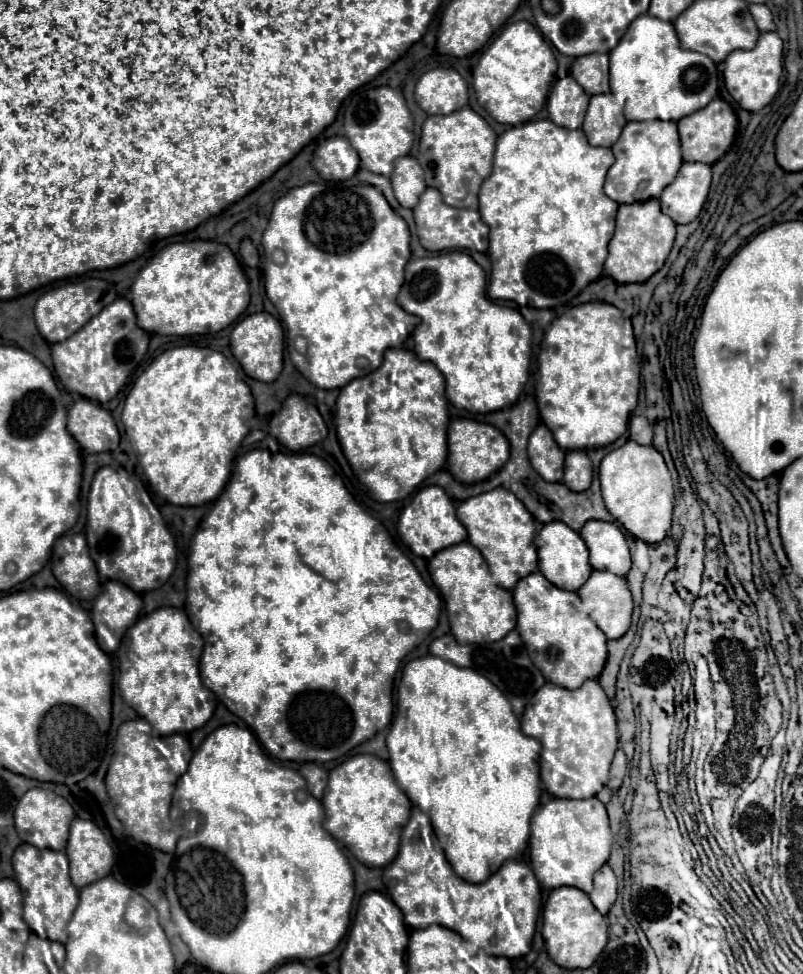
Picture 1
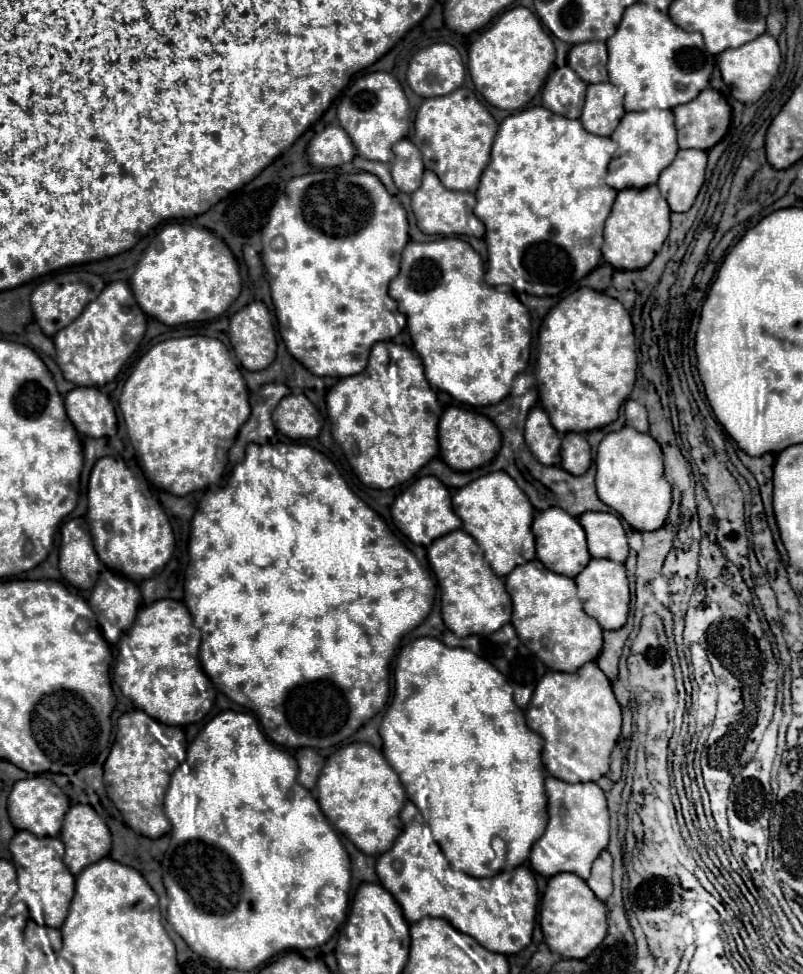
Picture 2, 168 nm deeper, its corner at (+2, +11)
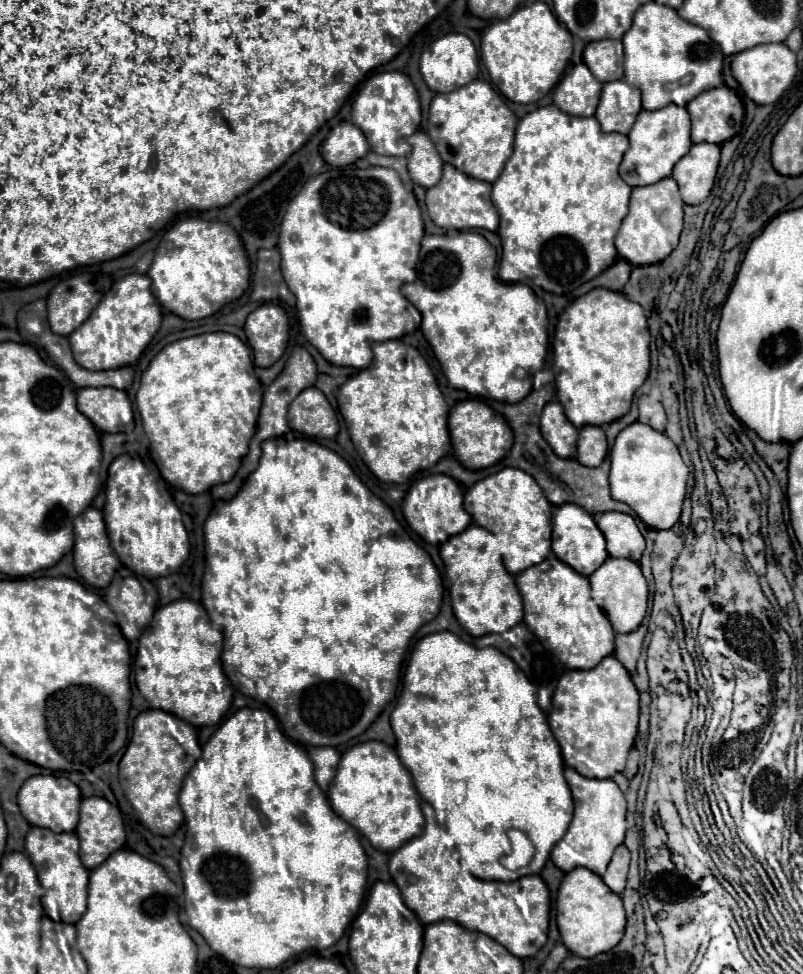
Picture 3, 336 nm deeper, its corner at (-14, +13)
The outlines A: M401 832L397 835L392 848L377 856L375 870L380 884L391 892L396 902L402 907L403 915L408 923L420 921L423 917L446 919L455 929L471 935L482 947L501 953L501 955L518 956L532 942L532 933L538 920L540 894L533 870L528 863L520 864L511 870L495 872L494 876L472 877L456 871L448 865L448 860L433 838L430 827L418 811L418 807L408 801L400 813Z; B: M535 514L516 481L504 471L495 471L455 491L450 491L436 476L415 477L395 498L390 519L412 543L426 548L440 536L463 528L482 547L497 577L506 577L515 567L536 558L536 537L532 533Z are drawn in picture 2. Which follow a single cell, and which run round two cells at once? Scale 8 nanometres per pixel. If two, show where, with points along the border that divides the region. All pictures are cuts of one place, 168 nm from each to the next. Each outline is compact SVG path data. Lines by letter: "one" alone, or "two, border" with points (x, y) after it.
A: one
B: two, border (452, 491), (450, 496), (452, 509), (459, 517), (462, 527)

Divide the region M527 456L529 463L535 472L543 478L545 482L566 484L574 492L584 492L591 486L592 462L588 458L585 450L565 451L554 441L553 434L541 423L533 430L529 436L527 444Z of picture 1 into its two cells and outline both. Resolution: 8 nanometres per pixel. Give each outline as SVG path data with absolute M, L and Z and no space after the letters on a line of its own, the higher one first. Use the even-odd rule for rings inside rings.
M541 423L529 436L527 444L529 463L545 482L562 483L565 468L565 450L554 441L553 434Z
M585 450L565 451L565 468L562 484L574 492L584 492L591 486L593 465Z

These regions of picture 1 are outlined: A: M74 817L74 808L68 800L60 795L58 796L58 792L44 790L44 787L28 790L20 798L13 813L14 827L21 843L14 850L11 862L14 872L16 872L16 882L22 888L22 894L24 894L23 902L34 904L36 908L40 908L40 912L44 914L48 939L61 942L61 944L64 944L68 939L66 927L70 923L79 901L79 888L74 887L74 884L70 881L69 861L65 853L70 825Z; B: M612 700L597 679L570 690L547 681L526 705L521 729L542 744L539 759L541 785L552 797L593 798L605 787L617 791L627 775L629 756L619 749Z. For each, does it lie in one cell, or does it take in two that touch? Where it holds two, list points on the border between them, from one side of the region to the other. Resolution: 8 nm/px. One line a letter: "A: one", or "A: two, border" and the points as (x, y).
A: two, border (21, 843), (25, 842), (39, 848), (64, 851)
B: two, border (618, 748), (610, 762), (607, 786)

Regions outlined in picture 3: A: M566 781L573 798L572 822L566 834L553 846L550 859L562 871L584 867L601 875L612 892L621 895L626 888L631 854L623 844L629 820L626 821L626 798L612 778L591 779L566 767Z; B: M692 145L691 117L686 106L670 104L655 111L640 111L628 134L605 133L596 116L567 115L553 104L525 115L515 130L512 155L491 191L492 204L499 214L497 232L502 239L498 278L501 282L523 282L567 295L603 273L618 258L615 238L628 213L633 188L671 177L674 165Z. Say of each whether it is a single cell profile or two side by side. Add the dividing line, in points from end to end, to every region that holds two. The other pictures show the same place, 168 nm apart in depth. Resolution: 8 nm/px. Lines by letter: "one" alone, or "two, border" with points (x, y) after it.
A: two, border (622, 844), (611, 854), (603, 875)
B: two, border (627, 134), (628, 147), (619, 162), (618, 173), (622, 179), (633, 187)

